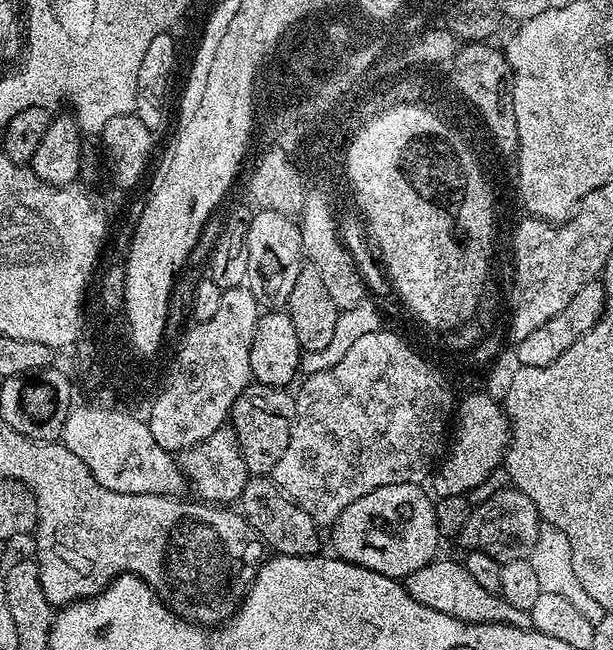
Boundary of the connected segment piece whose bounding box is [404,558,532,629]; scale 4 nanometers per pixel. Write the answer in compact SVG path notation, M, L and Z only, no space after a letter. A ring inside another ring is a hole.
M437 558L405 577L404 585L411 597L424 606L430 606L439 613L450 614L468 624L506 624L518 629L532 628L531 613L515 609L499 593L483 589L461 561Z

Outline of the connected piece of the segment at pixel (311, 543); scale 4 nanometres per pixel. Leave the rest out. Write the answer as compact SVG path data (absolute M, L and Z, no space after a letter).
M249 475L238 501L238 511L277 556L314 556L321 551L321 529L314 518L286 495L271 475Z

